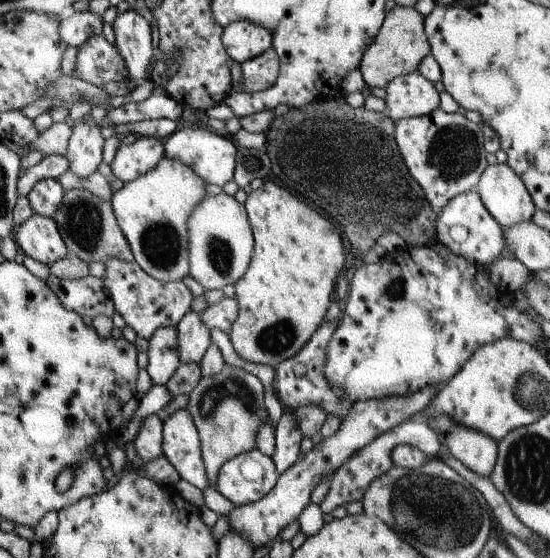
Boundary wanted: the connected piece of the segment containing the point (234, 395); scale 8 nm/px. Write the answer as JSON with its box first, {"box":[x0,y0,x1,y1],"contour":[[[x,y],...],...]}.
{"box":[184,363,268,487],"contour":[[[227,363],[222,365],[220,372],[198,381],[184,409],[190,413],[196,427],[205,475],[212,487],[216,473],[224,462],[255,448],[256,429],[268,420],[262,402],[262,384],[258,377]]]}

